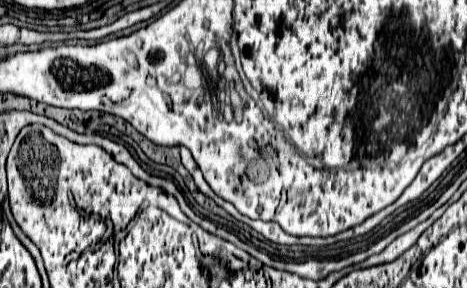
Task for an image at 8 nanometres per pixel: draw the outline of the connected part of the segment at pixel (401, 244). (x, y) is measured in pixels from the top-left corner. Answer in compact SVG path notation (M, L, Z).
M430 217L430 219L426 219L424 223L420 223L420 225L416 225L414 229L410 229L408 233L404 233L400 239L394 239L380 255L374 255L372 259L374 259L374 263L372 265L380 265L380 263L390 263L390 261L394 261L394 259L398 259L404 251L408 251L416 241L418 241L418 237L436 221L438 217Z

